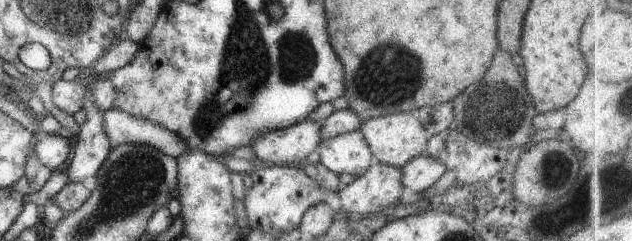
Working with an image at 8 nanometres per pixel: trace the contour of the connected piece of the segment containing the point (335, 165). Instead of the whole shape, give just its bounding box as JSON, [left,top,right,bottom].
[317,130,375,175]

